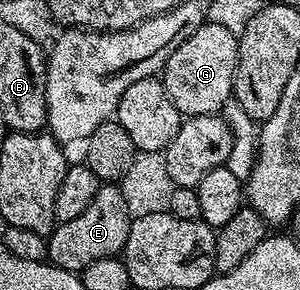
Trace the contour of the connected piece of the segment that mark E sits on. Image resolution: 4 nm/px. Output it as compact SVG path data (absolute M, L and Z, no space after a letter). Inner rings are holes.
M100 186L97 197L93 197L89 209L85 209L81 217L73 217L73 221L59 223L51 232L47 241L47 259L57 267L81 273L85 265L93 265L93 261L101 261L101 257L116 257L127 244L132 218L121 187Z

